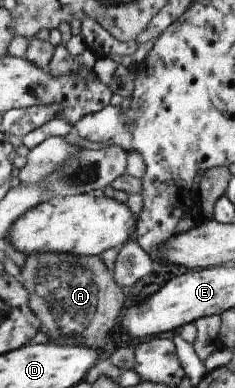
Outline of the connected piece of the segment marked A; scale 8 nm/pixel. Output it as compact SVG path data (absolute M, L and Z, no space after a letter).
M48 251L32 253L21 268L21 276L29 291L30 310L37 316L39 331L47 334L48 342L98 350L116 330L116 320L126 298L101 256L83 257Z

